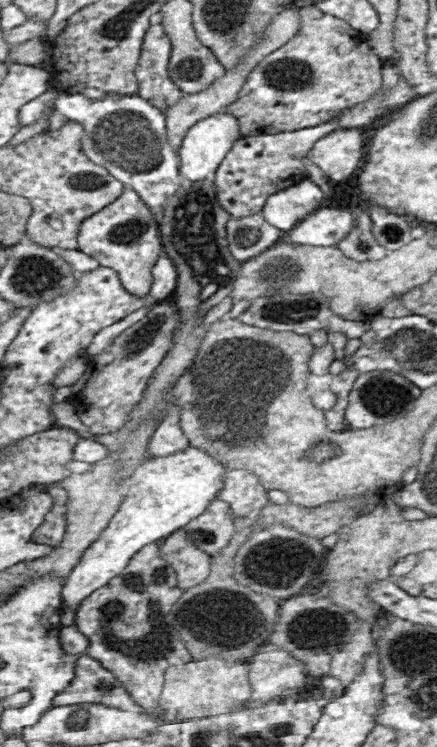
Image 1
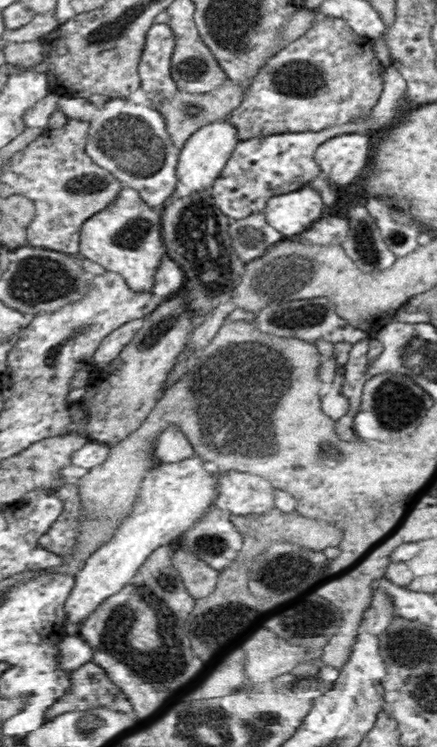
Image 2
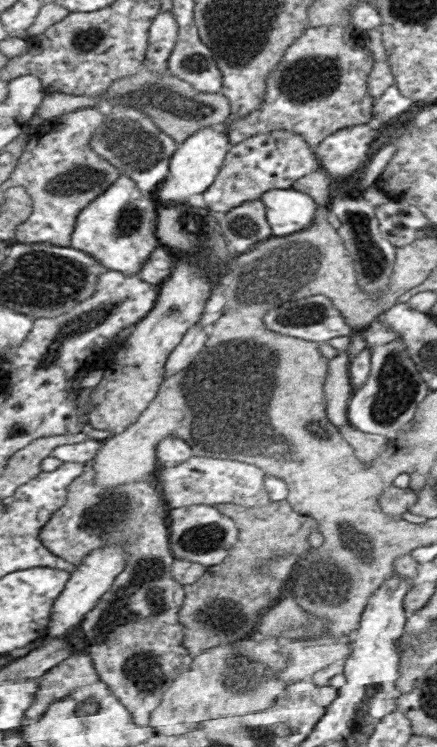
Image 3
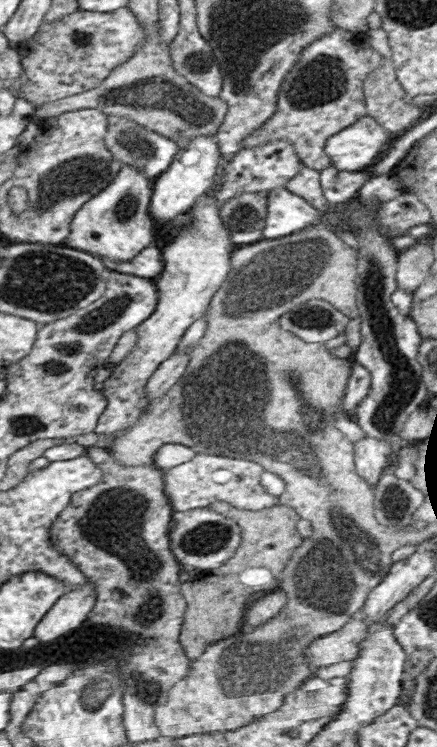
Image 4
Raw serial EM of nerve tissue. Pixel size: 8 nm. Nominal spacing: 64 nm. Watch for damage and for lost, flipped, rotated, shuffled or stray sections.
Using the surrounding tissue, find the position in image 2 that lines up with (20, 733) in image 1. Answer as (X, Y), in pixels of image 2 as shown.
(25, 739)

